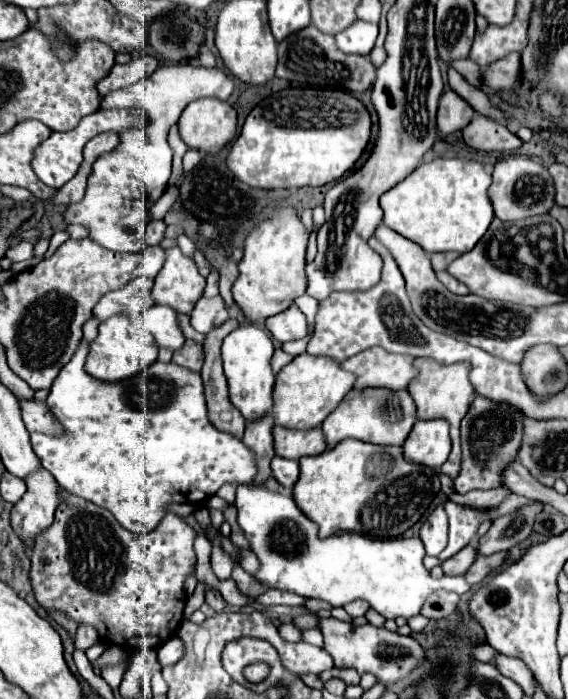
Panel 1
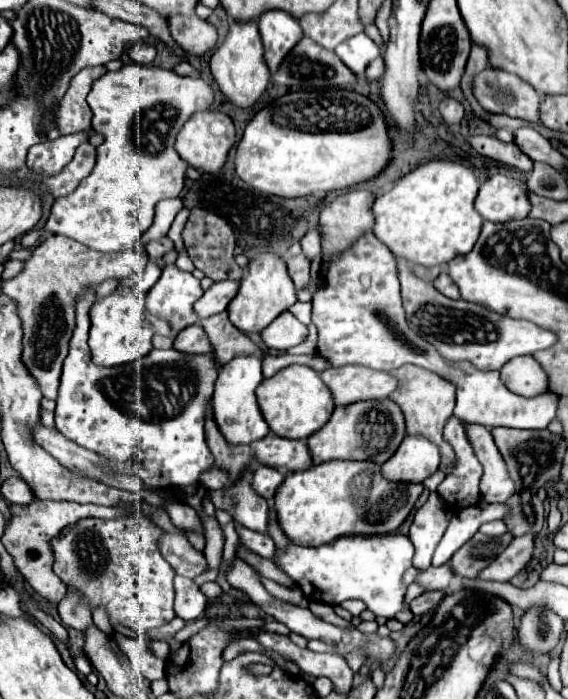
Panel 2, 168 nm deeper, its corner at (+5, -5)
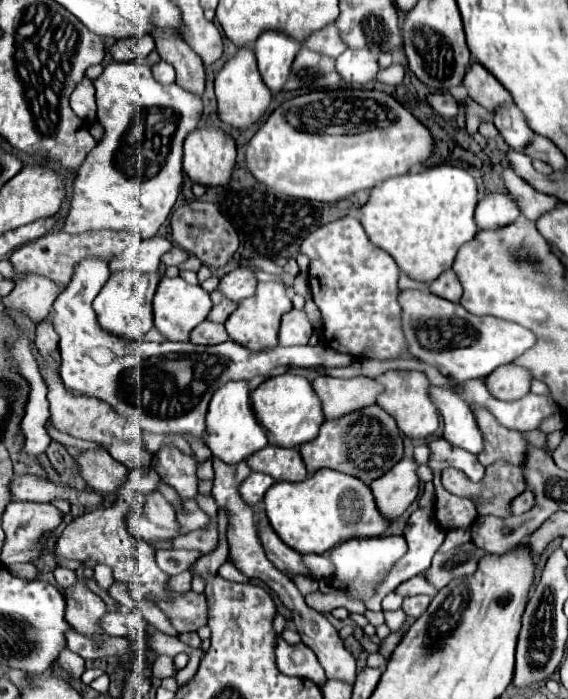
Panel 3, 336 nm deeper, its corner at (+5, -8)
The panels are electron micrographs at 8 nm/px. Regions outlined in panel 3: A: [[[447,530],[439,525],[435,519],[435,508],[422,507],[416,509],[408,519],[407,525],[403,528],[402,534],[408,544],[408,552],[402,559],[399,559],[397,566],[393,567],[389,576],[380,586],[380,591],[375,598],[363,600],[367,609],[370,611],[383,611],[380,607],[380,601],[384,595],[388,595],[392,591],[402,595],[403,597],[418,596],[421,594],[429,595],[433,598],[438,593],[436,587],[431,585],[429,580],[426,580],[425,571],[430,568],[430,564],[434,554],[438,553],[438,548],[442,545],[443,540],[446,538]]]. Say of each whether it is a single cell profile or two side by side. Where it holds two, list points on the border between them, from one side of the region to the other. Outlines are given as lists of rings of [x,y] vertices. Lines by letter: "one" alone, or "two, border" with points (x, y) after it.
A: two, border (424, 574), (408, 578), (395, 590)

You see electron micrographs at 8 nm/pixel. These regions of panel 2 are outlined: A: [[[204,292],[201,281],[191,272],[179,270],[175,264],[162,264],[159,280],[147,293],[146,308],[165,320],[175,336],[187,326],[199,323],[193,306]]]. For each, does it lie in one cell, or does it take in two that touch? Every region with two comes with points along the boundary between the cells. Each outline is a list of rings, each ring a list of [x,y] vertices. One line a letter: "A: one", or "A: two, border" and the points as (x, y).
A: one

